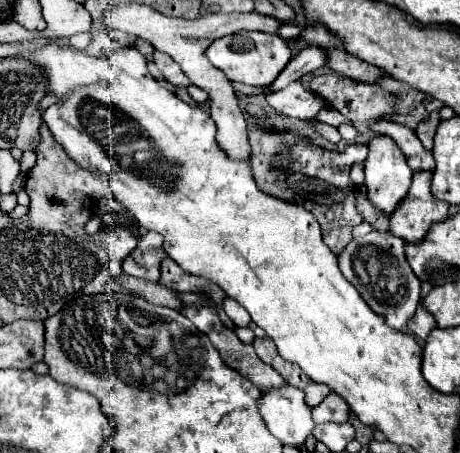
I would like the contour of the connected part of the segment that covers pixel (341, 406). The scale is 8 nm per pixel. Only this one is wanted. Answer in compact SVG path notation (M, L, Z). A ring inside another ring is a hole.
M331 392L311 412L313 412L315 424L323 424L323 422L347 422L349 420L349 406L347 406L347 402L339 394L335 394L335 392Z

